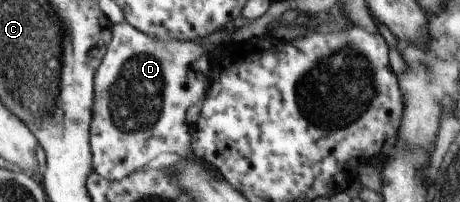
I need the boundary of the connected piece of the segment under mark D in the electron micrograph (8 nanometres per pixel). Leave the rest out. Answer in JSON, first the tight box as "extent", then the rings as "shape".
{"extent":[91,23,233,182],"shape":[[[113,23],[112,42],[96,69],[97,114],[91,131],[92,170],[111,182],[120,181],[159,154],[189,158],[185,110],[207,92],[207,76],[191,72],[191,62],[214,47],[233,44],[223,30],[191,41],[149,38],[131,23]]]}

